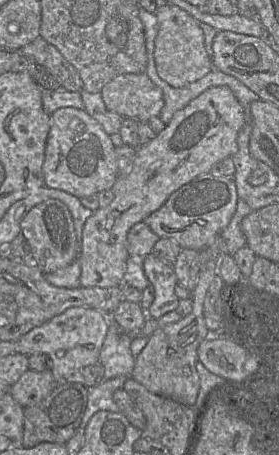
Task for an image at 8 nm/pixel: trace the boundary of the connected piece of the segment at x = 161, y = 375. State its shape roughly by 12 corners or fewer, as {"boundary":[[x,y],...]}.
{"boundary":[[219,262],[201,267],[191,313],[156,330],[131,375],[186,406],[200,389],[197,350]]}

